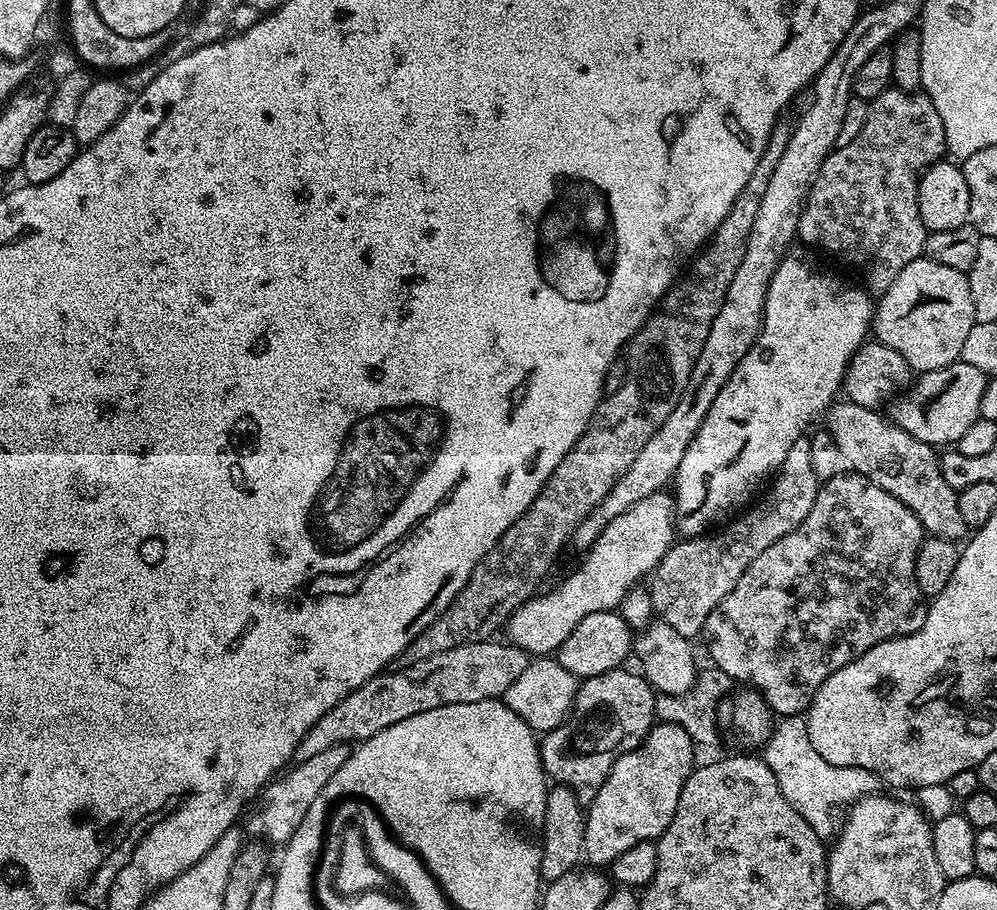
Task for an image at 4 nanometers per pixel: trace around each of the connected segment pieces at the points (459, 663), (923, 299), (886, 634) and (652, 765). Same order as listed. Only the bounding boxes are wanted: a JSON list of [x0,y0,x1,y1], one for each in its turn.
[[295,639,530,763],[871,258,975,374],[702,470,928,717],[583,723,697,865]]

